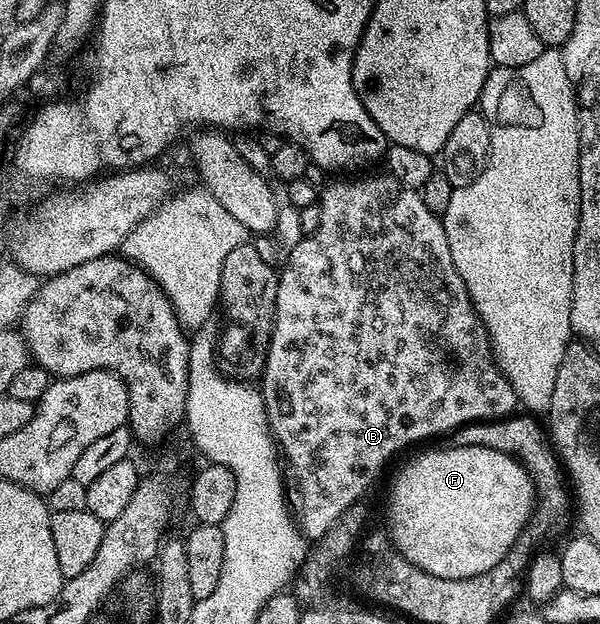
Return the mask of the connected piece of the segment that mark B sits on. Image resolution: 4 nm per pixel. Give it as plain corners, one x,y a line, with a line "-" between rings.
389,175
382,176
359,177
356,181
332,180
318,194
319,222
315,230
312,233
310,230
301,239
301,243
297,243
297,247
290,249
278,270
275,322
271,328
271,342
261,374
261,392
271,435
285,458
286,468
289,473
291,468
295,476
289,481
289,505
293,510
293,520
299,526
299,532
308,539
325,535
347,507
364,500
367,488
378,479
379,472
386,467
387,460
394,453
426,437
435,437
438,433
450,434
461,425
470,425
472,421
494,421
510,417
517,409
513,387
499,369
487,329
483,320
475,314
469,291
453,263
453,255
449,255
449,239
445,239
445,227
440,214
429,211
416,190
407,189

